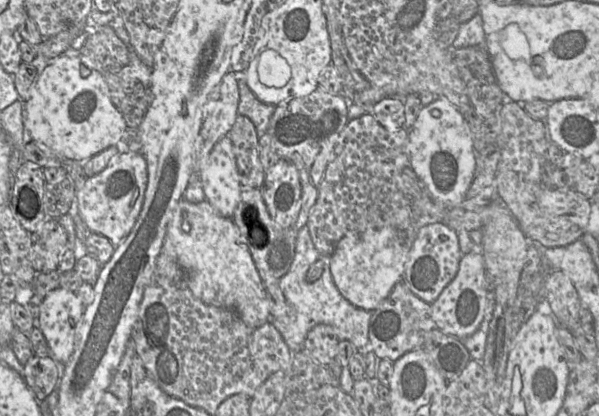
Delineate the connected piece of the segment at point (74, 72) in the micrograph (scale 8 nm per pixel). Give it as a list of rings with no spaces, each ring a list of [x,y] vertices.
[[[60,55],[48,62],[29,89],[23,104],[23,124],[34,142],[44,144],[62,157],[63,167],[83,166],[102,150],[116,145],[127,129],[120,111],[107,96],[107,85],[103,74],[82,64],[80,56]]]

